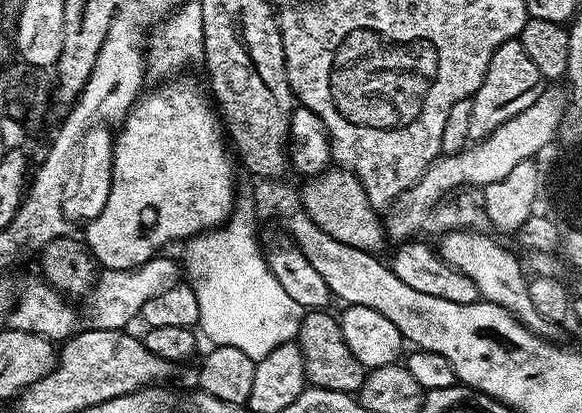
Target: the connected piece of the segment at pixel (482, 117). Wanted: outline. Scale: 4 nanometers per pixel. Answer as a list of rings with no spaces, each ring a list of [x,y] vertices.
[[[520,40],[507,41],[494,51],[490,59],[490,67],[470,100],[470,138],[473,142],[483,141],[489,137],[502,123],[506,123],[514,115],[526,111],[530,103],[538,99],[542,91],[542,78],[538,67],[526,55],[526,47],[522,47]]]

